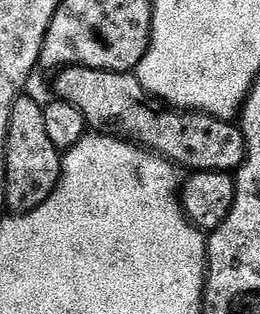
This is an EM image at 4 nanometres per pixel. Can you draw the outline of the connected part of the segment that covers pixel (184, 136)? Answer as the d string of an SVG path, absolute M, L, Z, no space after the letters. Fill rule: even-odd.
M73 66L59 69L55 76L55 99L74 106L74 110L82 114L85 125L97 133L119 136L163 156L172 161L173 165L185 164L188 170L231 173L244 160L244 136L235 123L195 110L155 112L148 91L140 85L140 79L132 72L107 72Z

